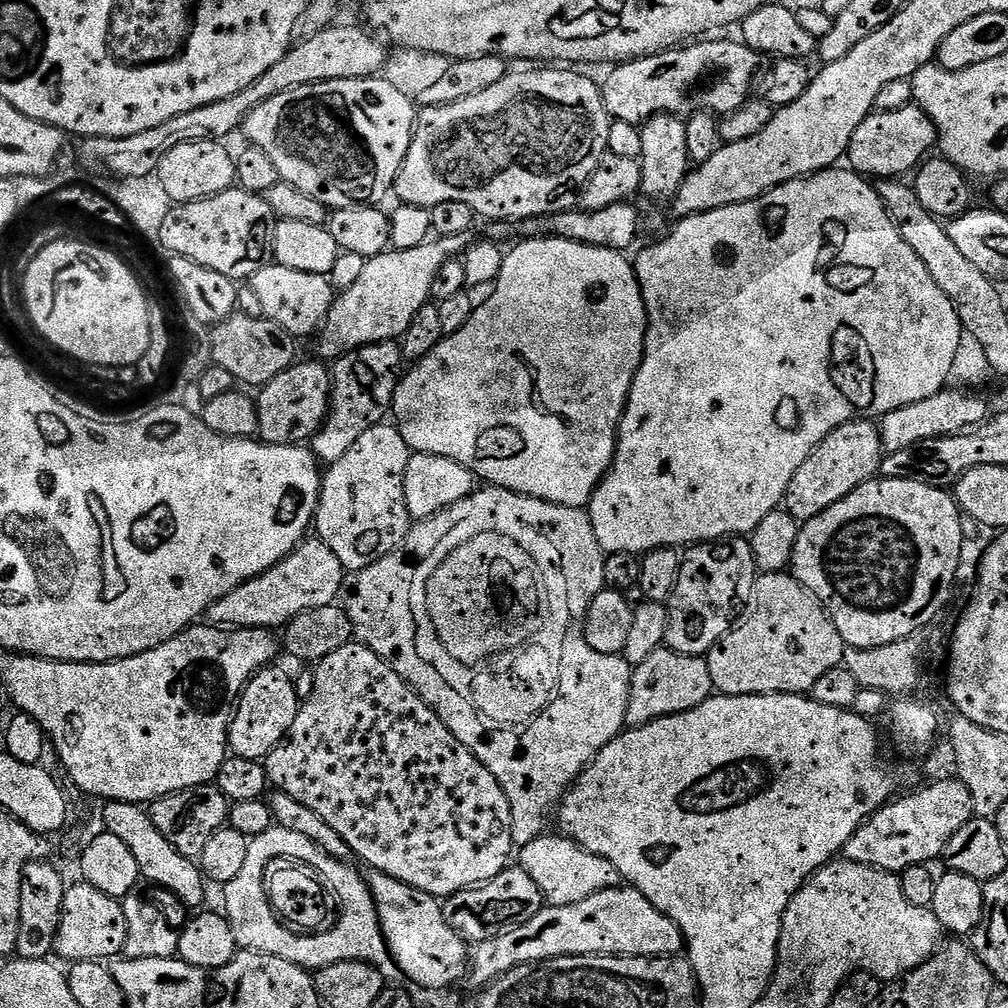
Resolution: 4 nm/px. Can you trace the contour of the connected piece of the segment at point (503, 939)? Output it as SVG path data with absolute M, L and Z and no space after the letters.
M631 886L607 888L598 894L590 894L590 898L582 898L582 902L574 902L570 906L545 906L541 908L530 922L522 922L516 928L490 938L481 940L471 949L470 963L466 968L466 984L472 990L488 987L492 981L506 974L511 968L523 964L541 964L544 960L553 960L563 956L645 956L646 958L676 958L685 951L686 945L682 930L658 906L654 906Z

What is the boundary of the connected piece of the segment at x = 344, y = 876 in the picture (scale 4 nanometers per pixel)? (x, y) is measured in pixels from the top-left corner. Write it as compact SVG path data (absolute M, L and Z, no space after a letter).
M273 826L267 828L266 831L262 833L261 836L254 836L249 839L248 842L248 853L246 854L246 863L243 864L242 870L238 873L238 878L234 878L228 884L223 885L222 892L224 892L224 908L223 911L226 913L228 921L230 922L230 926L234 930L234 938L236 939L237 945L241 949L251 950L254 952L266 952L270 956L280 956L282 958L286 958L290 962L294 962L295 964L301 964L303 968L309 970L319 970L321 968L325 968L326 966L330 966L334 962L346 962L347 960L364 960L368 964L375 964L377 966L383 965L383 960L387 961L389 959L388 954L388 943L384 941L384 935L382 934L382 930L380 929L380 919L378 918L378 914L376 913L376 897L372 895L372 889L368 887L368 881L365 879L363 875L359 876L358 873L355 872L354 869L351 868L351 863L341 862L336 859L334 856L329 856L327 852L324 851L323 848L318 847L317 844L310 838L306 838L302 834L298 834L294 830L286 830L285 828L279 826Z

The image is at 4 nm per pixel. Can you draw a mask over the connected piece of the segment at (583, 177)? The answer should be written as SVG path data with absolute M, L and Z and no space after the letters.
M548 66L548 69L546 70L536 70L534 72L516 72L516 70L512 70L509 71L507 76L502 78L502 82L494 82L486 90L482 90L478 94L470 94L470 98L462 98L458 102L450 102L449 104L443 104L442 106L421 107L416 118L416 130L412 135L411 148L404 159L404 166L396 179L394 192L395 195L400 195L400 198L398 198L399 203L431 210L434 206L438 206L438 202L466 202L470 206L474 206L477 217L484 219L485 216L488 220L532 220L535 216L545 216L545 218L551 218L558 215L559 212L573 211L578 204L577 193L583 189L584 183L592 177L594 170L598 170L598 162L604 156L605 152L608 151L608 139L610 138L610 126L612 125L612 120L610 119L606 106L604 105L604 93L601 85L597 83L597 81L595 84L595 82L588 76L579 76L576 72L579 71L569 70L564 66Z

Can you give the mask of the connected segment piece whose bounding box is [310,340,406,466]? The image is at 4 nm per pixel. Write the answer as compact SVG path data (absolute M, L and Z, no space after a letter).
M387 340L343 353L333 364L336 365L331 365L330 368L332 403L328 419L310 441L317 459L328 466L338 462L346 454L346 450L350 450L350 446L354 446L354 442L358 442L358 438L366 434L366 430L389 419L396 387L400 385L406 361L401 345Z

